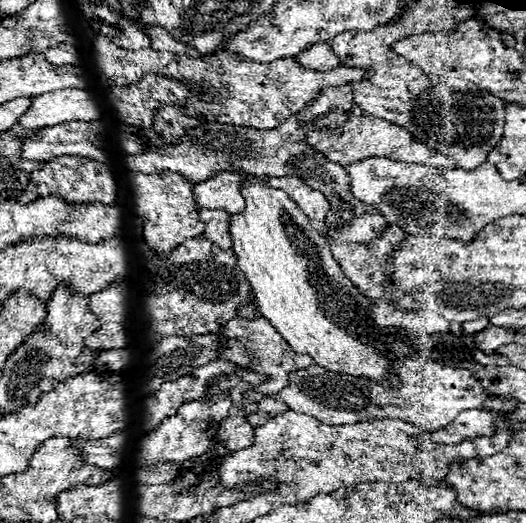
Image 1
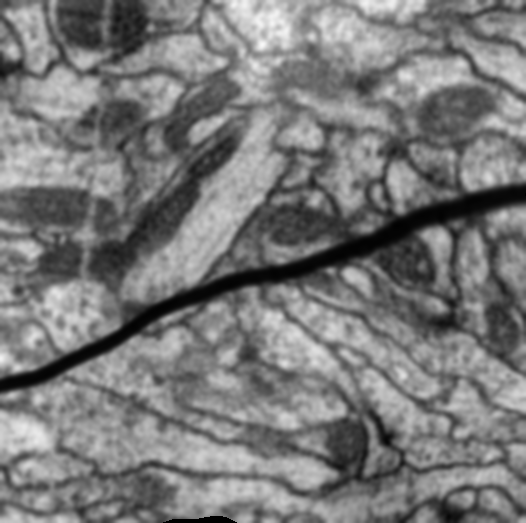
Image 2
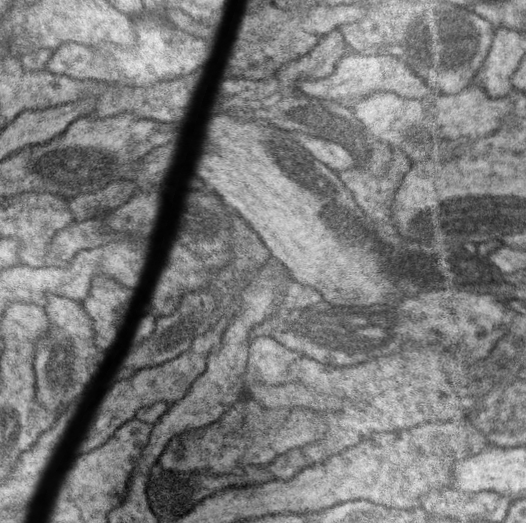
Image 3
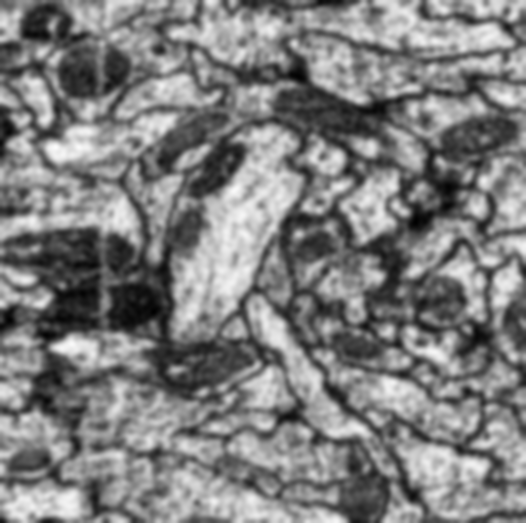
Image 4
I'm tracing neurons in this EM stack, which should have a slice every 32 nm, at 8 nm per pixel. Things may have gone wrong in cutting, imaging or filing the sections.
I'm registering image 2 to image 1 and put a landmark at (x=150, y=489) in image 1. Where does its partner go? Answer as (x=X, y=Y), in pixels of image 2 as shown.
(x=319, y=398)

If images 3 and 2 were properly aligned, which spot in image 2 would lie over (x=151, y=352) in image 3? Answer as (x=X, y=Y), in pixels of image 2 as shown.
(x=347, y=297)

